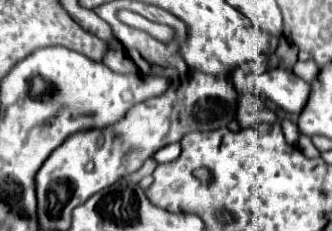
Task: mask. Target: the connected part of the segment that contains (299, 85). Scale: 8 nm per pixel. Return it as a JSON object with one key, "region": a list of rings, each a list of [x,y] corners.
{"region":[[[273,68],[257,76],[257,90],[265,98],[271,98],[285,112],[299,114],[307,106],[307,98],[311,96],[313,88],[293,72],[285,72],[283,68]]]}

